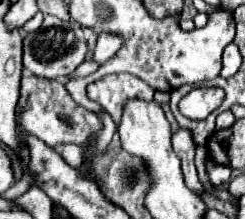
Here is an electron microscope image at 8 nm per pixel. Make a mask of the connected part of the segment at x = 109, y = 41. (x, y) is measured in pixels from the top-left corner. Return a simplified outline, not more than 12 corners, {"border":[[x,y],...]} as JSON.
{"border":[[101,34],[93,50],[97,64],[107,62],[121,48],[117,34]]}

